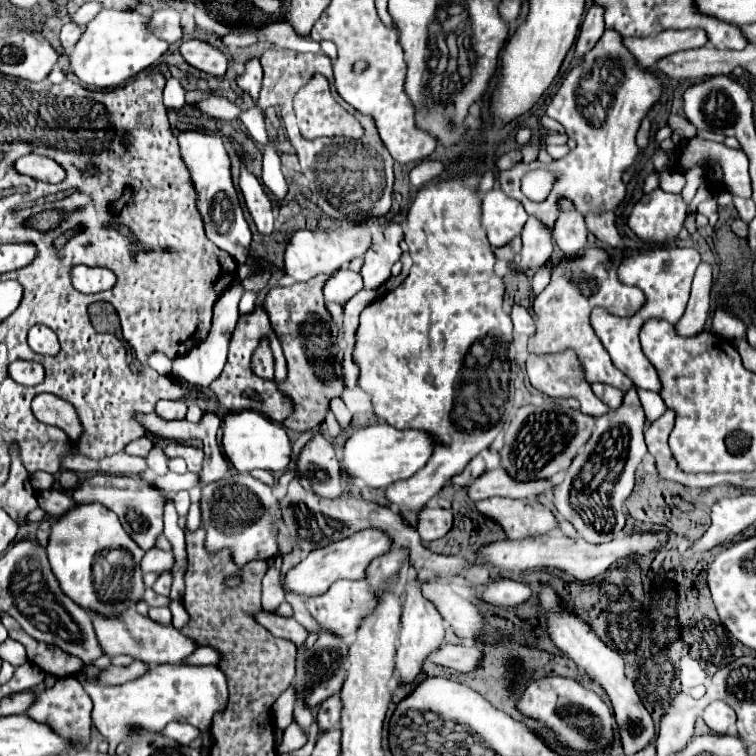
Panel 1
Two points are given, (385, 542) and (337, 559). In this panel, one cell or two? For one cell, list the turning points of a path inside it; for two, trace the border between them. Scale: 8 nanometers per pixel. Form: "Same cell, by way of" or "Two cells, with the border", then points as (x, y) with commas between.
Same cell, by way of (361, 555)

